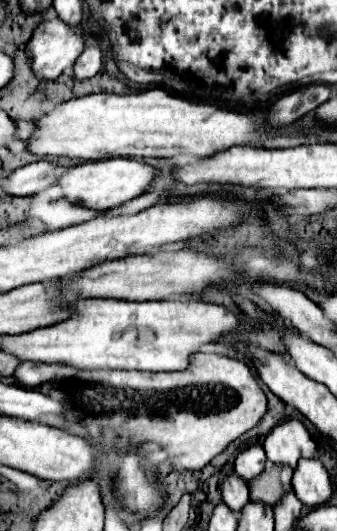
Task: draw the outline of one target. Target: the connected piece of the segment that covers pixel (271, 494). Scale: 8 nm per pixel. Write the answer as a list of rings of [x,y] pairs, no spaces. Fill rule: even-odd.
[[[270,464],[266,470],[250,484],[250,498],[260,500],[268,506],[276,504],[288,490],[292,490],[292,468],[284,468],[284,464]]]

